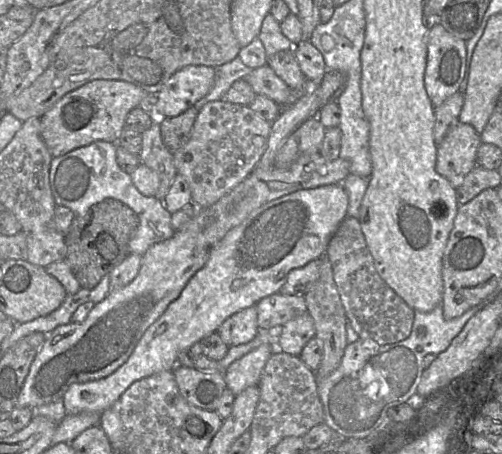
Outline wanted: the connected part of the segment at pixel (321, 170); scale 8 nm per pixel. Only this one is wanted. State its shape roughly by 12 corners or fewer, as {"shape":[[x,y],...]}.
{"shape":[[348,161],[255,168],[142,256],[81,323],[46,335],[18,396],[34,408],[105,378],[262,205],[342,184]]}

